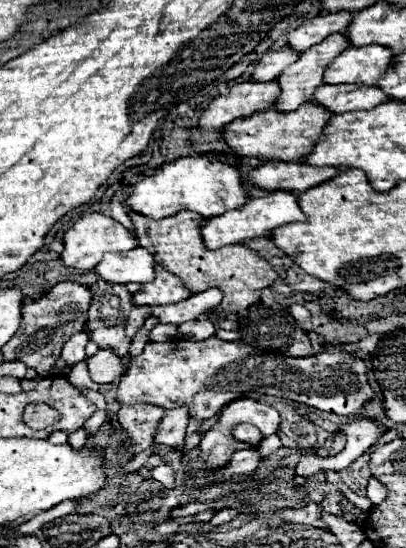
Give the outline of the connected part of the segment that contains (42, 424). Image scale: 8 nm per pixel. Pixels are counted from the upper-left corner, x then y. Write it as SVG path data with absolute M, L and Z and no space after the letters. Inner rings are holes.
M30 403L23 414L23 421L35 431L53 425L57 419L59 413L45 403Z

